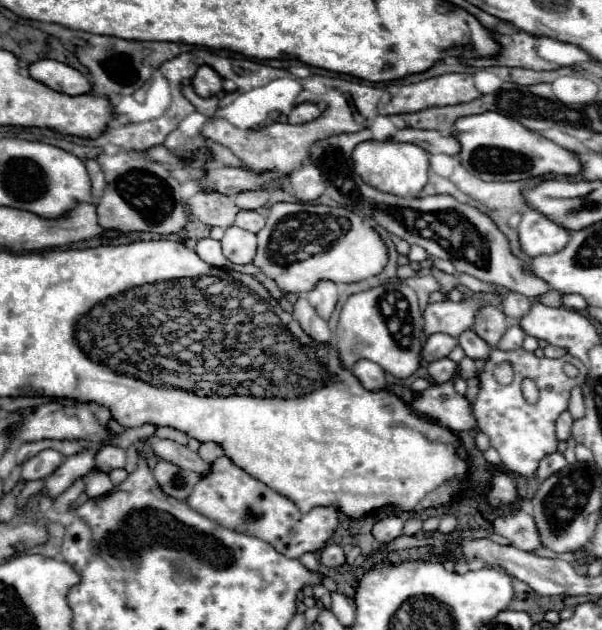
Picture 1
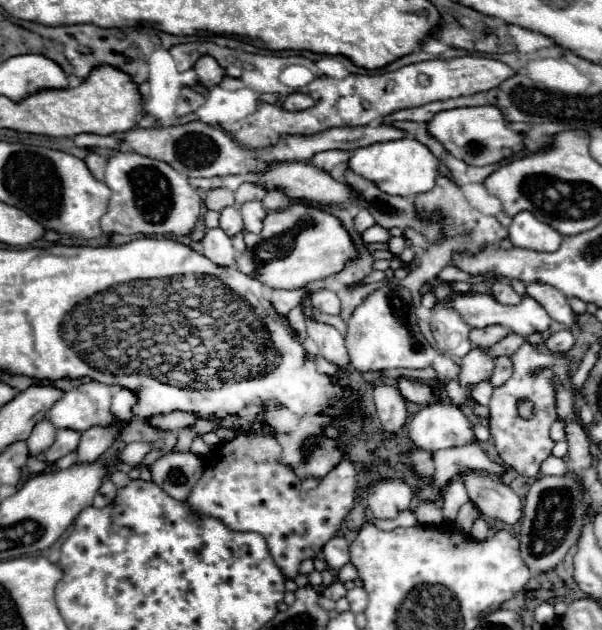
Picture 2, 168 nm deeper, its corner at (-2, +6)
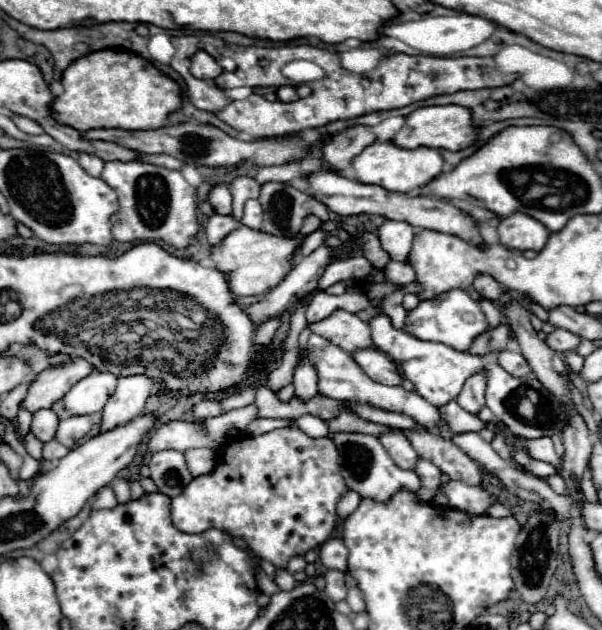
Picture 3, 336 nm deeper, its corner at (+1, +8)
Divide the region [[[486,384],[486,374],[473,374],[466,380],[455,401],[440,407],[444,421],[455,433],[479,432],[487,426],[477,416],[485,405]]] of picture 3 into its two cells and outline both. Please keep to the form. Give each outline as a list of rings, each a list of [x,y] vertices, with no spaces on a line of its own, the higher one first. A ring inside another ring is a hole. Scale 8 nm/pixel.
[[[483,372],[473,374],[473,376],[470,376],[470,378],[466,380],[464,387],[462,387],[462,391],[456,397],[455,402],[457,402],[462,409],[466,410],[466,412],[477,415],[485,405],[484,393],[486,384],[486,374]]]
[[[455,401],[446,404],[446,406],[441,406],[440,412],[447,426],[455,433],[479,432],[487,426],[486,422],[482,422],[477,415],[466,412],[466,410],[462,409]]]

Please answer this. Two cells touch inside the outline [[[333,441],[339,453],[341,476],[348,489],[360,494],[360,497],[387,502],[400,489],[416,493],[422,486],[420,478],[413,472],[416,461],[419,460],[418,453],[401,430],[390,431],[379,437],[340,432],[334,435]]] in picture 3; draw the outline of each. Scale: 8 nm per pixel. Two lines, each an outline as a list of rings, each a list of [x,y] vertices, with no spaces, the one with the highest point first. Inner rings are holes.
[[[401,430],[390,431],[383,436],[379,436],[379,440],[390,458],[392,458],[399,468],[414,470],[419,456]]]
[[[340,432],[333,437],[334,445],[339,453],[341,476],[346,486],[363,498],[371,498],[375,502],[387,502],[400,489],[417,492],[422,486],[420,478],[412,470],[399,468],[388,455],[379,437],[364,433]]]

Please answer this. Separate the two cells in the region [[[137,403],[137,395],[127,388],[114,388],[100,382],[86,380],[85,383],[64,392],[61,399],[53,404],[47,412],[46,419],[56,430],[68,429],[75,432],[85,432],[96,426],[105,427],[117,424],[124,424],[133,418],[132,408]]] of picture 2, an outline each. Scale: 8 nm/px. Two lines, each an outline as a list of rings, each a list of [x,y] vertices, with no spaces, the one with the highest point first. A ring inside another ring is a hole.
[[[86,380],[85,383],[64,392],[61,399],[47,412],[46,419],[56,430],[85,432],[96,426],[117,424],[112,412],[114,387]]]
[[[118,387],[112,395],[112,412],[119,424],[124,424],[133,418],[132,408],[137,403],[137,395],[127,388]]]

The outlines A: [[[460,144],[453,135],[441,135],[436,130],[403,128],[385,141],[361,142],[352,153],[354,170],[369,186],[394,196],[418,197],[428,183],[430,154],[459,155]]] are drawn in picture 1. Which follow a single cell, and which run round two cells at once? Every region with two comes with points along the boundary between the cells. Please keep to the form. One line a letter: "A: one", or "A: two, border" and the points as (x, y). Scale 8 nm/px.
A: two, border (388, 139), (415, 143), (430, 153)

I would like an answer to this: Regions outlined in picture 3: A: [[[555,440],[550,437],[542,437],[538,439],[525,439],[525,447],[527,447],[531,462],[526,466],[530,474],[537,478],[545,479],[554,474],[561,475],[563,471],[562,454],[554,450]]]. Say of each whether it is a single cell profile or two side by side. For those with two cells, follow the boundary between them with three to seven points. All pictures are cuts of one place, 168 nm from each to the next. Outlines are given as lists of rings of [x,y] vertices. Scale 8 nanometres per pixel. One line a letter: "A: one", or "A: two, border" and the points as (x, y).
A: two, border (532, 459), (547, 461), (557, 472)

